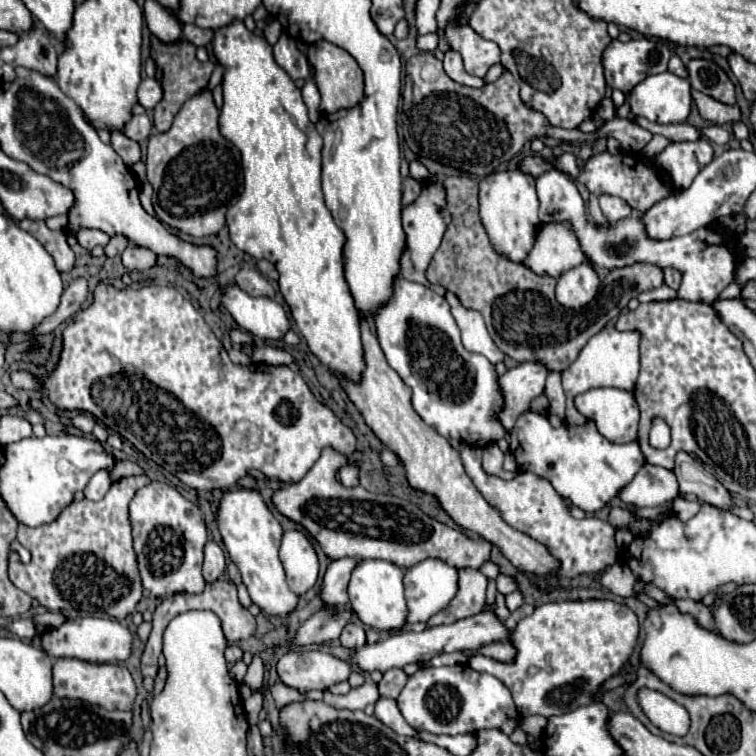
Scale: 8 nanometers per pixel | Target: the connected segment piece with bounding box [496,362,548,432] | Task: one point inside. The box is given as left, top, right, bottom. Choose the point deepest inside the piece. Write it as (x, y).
(519, 386)

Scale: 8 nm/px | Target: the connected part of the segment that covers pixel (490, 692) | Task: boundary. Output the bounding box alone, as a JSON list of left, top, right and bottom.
[398,664,520,736]

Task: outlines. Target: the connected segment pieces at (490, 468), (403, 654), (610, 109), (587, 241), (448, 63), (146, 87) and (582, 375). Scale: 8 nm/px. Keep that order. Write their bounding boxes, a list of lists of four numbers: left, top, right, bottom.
[[484,442,514,480],[350,612,508,672],[596,98,616,120],[536,172,736,304],[444,50,486,88],[138,78,162,112],[562,326,640,424]]

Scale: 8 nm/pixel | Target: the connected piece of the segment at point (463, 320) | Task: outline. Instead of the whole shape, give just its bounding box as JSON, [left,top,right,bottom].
[446,292,504,364]

